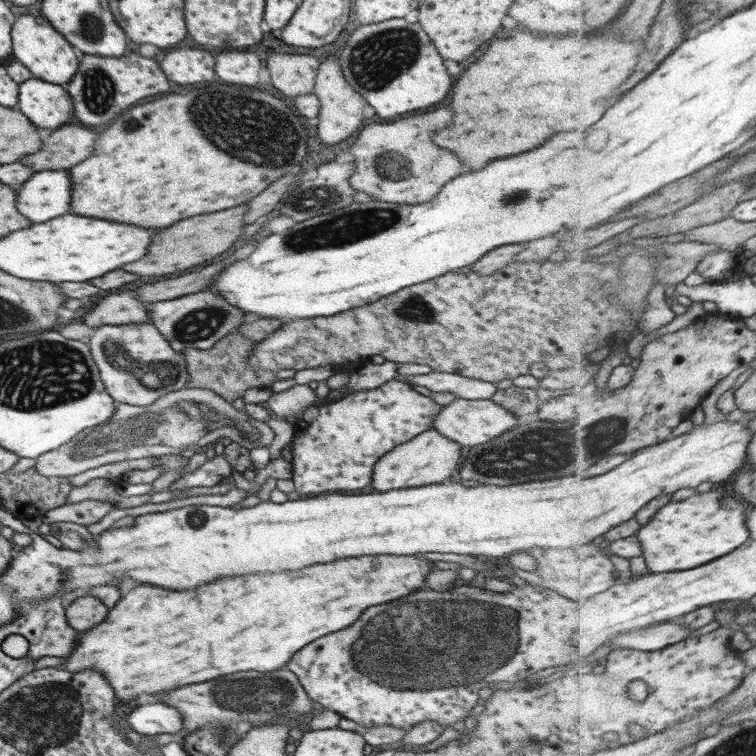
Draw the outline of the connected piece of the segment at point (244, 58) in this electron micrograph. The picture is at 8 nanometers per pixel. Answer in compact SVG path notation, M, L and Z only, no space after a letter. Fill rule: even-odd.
M251 52L219 54L219 56L215 56L213 69L214 74L217 74L227 84L253 86L255 82L261 82L263 79L259 56L251 54ZM257 72L261 72L261 78L257 78Z

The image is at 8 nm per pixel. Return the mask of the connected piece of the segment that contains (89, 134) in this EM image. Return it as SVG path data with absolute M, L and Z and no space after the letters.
M65 124L47 132L41 147L35 154L27 154L17 162L31 168L33 171L60 170L75 166L83 158L91 154L91 146L97 139L97 134L89 127L75 124Z

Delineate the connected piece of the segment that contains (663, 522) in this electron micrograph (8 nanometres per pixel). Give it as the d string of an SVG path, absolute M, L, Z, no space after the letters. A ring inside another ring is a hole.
M734 484L727 486L721 506L721 490L694 494L685 502L671 502L657 516L641 528L637 537L643 544L644 558L650 573L675 573L691 570L721 558L735 548L749 541L751 532L747 528L747 510L745 504L734 490ZM723 538L723 540L721 540Z

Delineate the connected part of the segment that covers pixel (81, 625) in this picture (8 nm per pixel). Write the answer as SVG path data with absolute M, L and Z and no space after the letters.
M90 595L77 597L64 606L65 622L76 633L87 632L95 624L103 622L107 612L107 606L103 606L99 599Z

